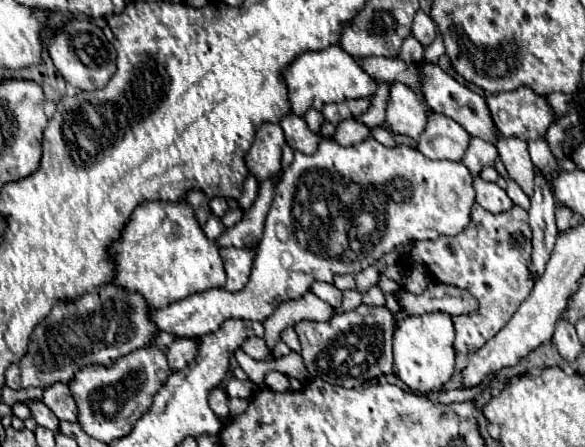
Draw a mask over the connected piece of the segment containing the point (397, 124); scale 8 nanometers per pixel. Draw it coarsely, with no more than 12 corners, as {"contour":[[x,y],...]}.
{"contour":[[402,83],[390,85],[384,127],[418,139],[426,105]]}

